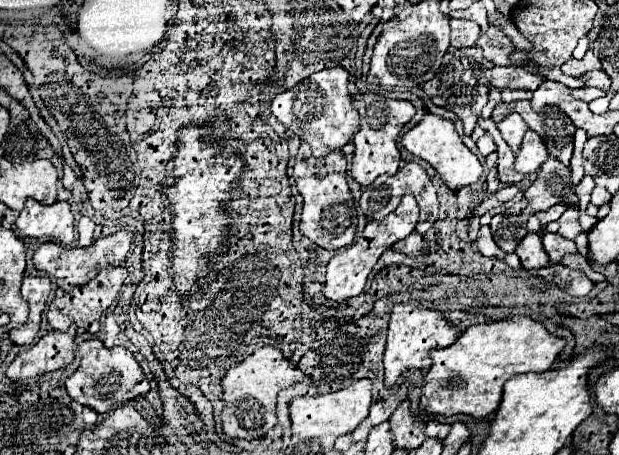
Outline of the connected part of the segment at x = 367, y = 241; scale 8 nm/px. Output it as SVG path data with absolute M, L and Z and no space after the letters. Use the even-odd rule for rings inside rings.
M406 194L392 214L388 214L382 222L368 222L362 236L358 240L354 240L350 246L346 246L344 250L340 250L330 260L328 272L326 272L326 284L324 284L324 290L322 290L324 296L334 300L334 302L344 302L352 296L358 296L364 290L368 274L376 266L378 258L388 248L392 248L392 244L396 244L398 240L404 240L410 232L414 232L416 224L418 224L418 204L416 204L412 194Z

